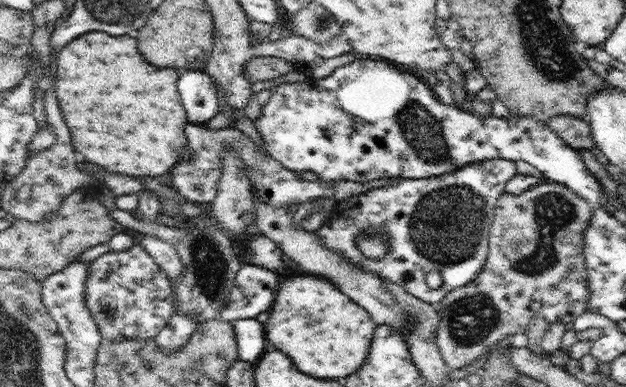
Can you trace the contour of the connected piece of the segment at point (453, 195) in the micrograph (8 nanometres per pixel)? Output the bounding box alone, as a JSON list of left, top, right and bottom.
[313,158,518,305]

